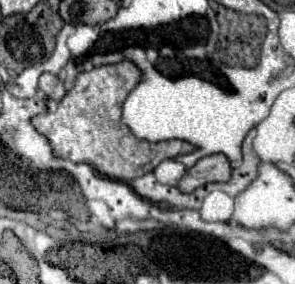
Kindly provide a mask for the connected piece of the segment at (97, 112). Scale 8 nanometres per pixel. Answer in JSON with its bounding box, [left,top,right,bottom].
[32,60,196,182]

